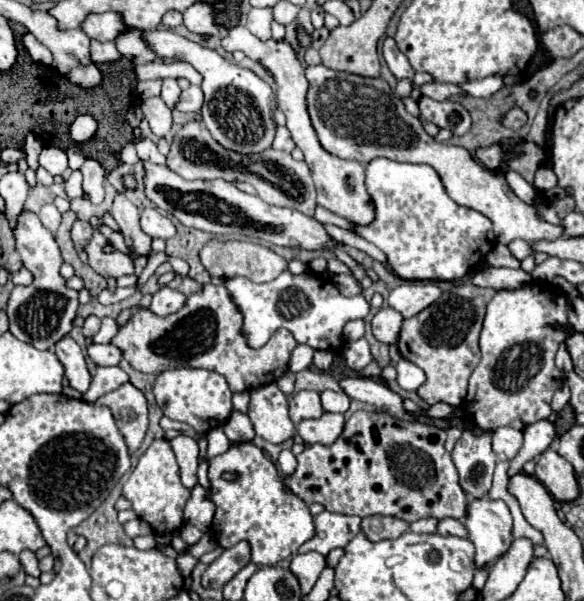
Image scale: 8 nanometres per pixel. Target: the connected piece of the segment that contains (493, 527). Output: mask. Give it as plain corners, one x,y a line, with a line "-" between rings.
472,499
466,509
464,525
468,539
476,547
476,565
492,565
512,543
512,515
500,499

